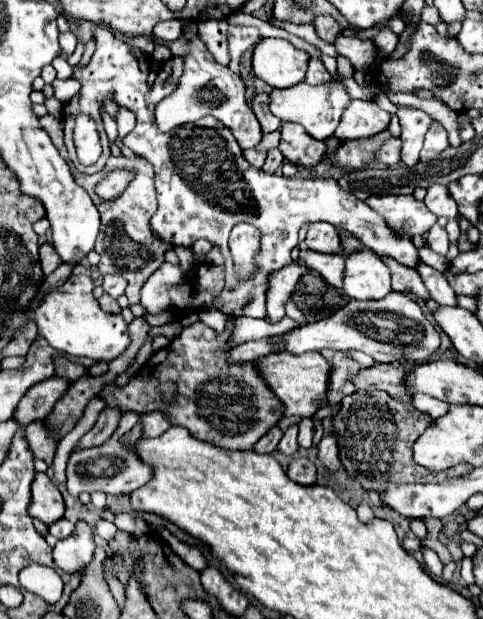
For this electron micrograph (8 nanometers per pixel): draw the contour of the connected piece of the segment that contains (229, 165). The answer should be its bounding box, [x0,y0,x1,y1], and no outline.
[64,27,420,317]

